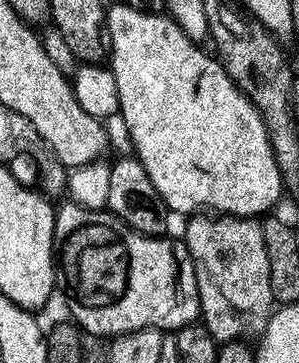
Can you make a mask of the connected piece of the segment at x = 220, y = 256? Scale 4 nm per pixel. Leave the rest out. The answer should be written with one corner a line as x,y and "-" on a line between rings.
193,215
186,221
189,222
185,225
183,240
193,256
193,264
198,268
200,320
219,343
256,338
263,334
275,312
275,302
262,222
251,217
228,215

